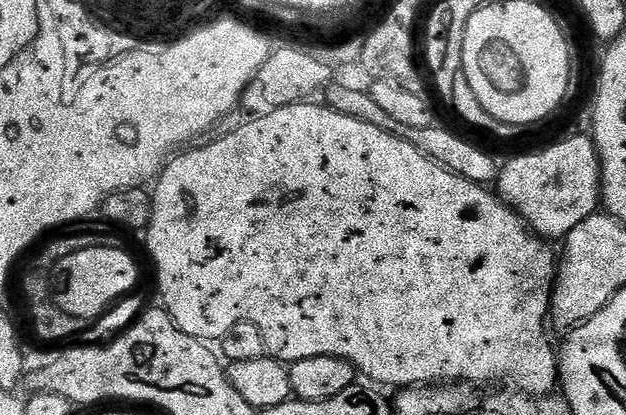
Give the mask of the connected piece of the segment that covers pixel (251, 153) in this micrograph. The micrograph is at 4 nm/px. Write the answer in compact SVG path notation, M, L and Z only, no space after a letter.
M300 102L290 104L284 108L273 110L264 116L257 116L248 119L248 124L243 124L240 128L232 130L228 136L223 136L220 140L215 140L212 144L203 144L200 148L192 147L192 152L184 151L184 156L176 155L159 173L153 184L151 192L151 220L146 226L145 237L147 236L147 252L151 255L151 260L155 263L155 280L159 283L159 296L162 307L173 318L173 322L185 334L204 342L222 341L223 335L227 333L232 326L237 326L237 322L248 320L261 330L263 347L266 355L273 360L282 360L284 362L294 362L304 360L305 358L321 358L322 356L332 356L348 360L355 367L356 373L360 377L368 376L371 380L376 380L379 384L388 384L394 390L404 388L413 388L416 386L447 386L452 382L462 382L467 386L480 386L479 384L512 384L515 388L520 388L523 392L528 392L532 398L544 397L554 393L557 388L557 381L560 379L559 366L557 363L557 352L549 341L543 337L543 323L549 320L551 311L551 293L553 291L553 281L557 276L557 252L555 252L550 243L541 236L532 234L527 225L524 224L520 216L511 209L509 204L503 203L502 199L494 191L488 190L482 184L474 184L465 178L455 176L448 168L443 168L437 162L425 158L417 146L409 146L401 138L389 134L385 130L379 130L369 122L361 122L357 118L349 118L349 114L337 114L337 110L324 106L322 103L311 104L315 102Z

